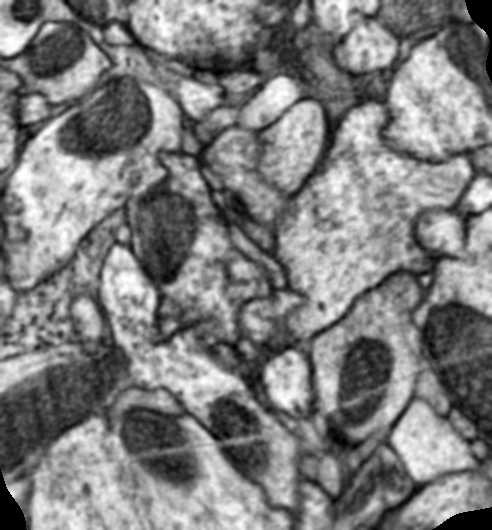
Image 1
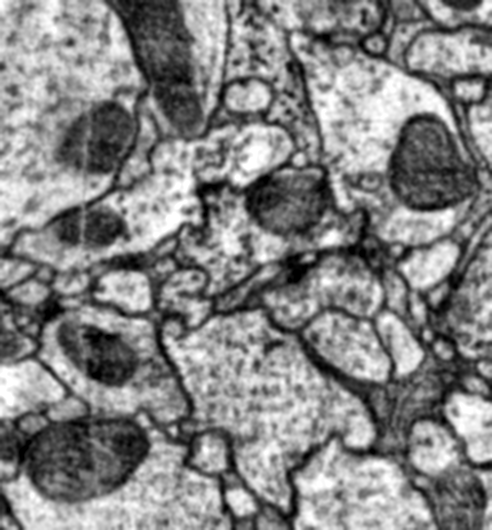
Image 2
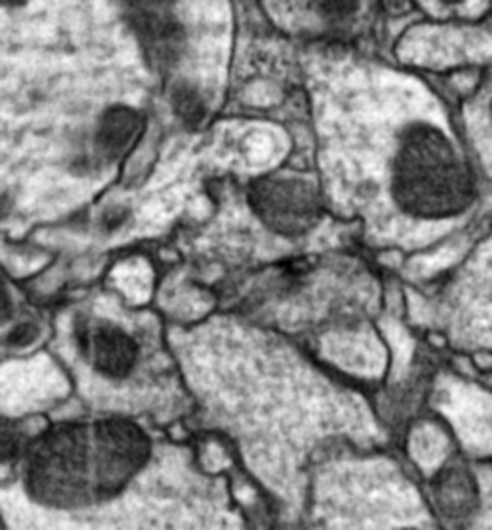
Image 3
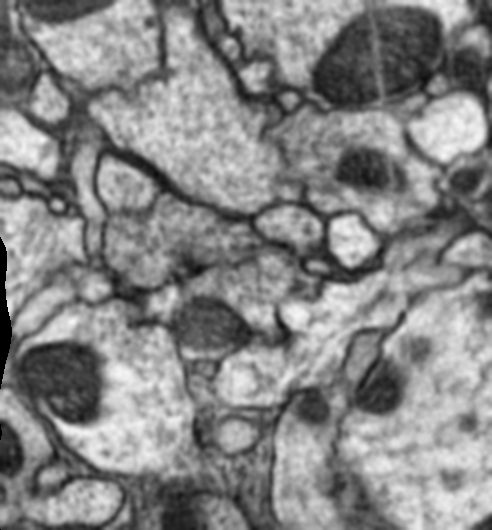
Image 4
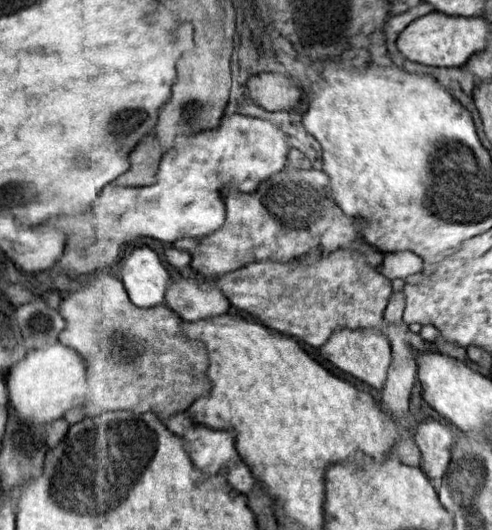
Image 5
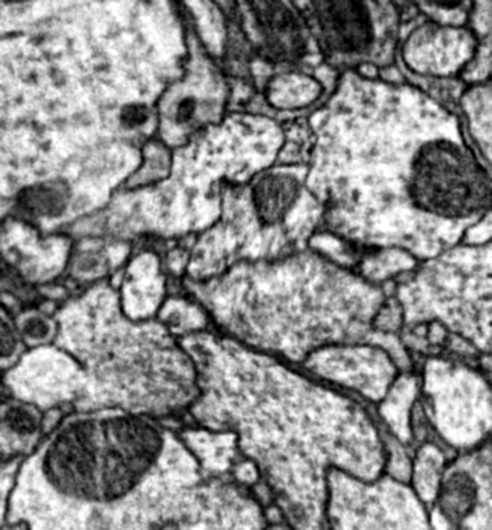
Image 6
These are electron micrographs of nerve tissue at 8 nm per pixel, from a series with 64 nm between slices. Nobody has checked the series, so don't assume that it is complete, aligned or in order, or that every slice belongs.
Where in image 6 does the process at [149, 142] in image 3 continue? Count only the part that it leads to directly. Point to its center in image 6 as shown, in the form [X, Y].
[156, 161]

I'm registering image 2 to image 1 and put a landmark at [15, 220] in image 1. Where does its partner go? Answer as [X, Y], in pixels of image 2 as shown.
[353, 58]

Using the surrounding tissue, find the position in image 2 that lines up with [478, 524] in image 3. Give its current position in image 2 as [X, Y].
[483, 525]

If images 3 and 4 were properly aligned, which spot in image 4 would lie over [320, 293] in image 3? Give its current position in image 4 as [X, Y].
[156, 243]

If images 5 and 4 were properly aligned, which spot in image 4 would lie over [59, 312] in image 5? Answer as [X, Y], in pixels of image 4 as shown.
[443, 196]

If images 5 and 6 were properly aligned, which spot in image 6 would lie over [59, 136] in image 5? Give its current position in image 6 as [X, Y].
[73, 134]

